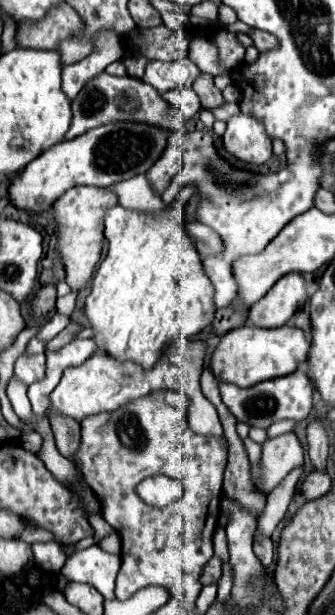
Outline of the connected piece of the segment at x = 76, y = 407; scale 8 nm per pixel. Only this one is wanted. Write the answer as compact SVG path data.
M176 339L170 343L162 355L158 357L156 365L152 369L144 369L134 361L118 361L110 357L108 353L96 351L88 361L84 361L78 367L68 367L58 383L58 387L52 391L52 405L50 411L74 417L76 421L82 421L84 417L102 413L102 411L116 411L118 407L126 405L132 399L144 397L150 391L156 389L172 389L180 391L190 399L190 429L194 433L200 433L204 437L224 437L224 429L218 421L218 413L212 407L212 403L202 395L200 391L200 375L204 365L208 343L206 341L194 341L194 339Z

